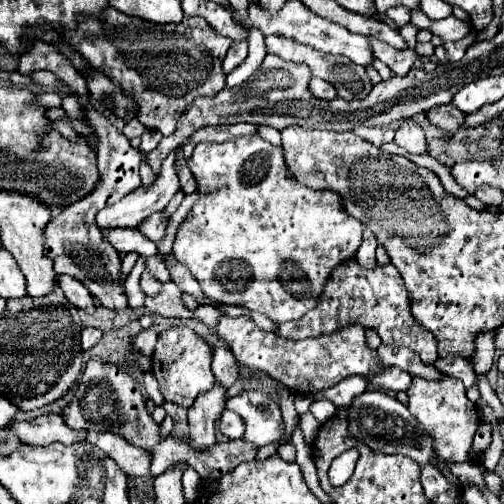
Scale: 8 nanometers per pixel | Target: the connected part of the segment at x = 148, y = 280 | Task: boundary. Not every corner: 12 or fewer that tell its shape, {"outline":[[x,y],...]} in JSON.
{"outline":[[144,270],[140,286],[146,296],[160,292],[160,282]]}

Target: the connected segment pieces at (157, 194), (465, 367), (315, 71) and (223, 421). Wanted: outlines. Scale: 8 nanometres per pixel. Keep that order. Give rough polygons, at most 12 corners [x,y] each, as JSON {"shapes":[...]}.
{"shapes":[[[174,154],[156,182],[98,212],[98,228],[136,228],[180,190]],[[438,358],[434,368],[462,380],[466,388],[476,384],[476,374],[466,358]],[[266,36],[268,54],[306,64],[312,76],[334,84],[344,100],[372,90],[366,68],[278,36]],[[224,410],[220,432],[230,438],[242,438],[246,424],[242,418]]]}

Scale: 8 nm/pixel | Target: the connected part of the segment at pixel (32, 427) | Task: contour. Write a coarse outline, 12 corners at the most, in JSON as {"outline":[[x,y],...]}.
{"outline":[[60,414],[14,420],[8,428],[34,446],[76,444],[84,432],[68,428]]}

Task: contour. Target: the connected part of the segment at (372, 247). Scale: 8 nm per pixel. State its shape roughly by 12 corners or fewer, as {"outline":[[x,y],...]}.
{"outline":[[364,230],[356,258],[364,268],[376,266],[374,232]]}

